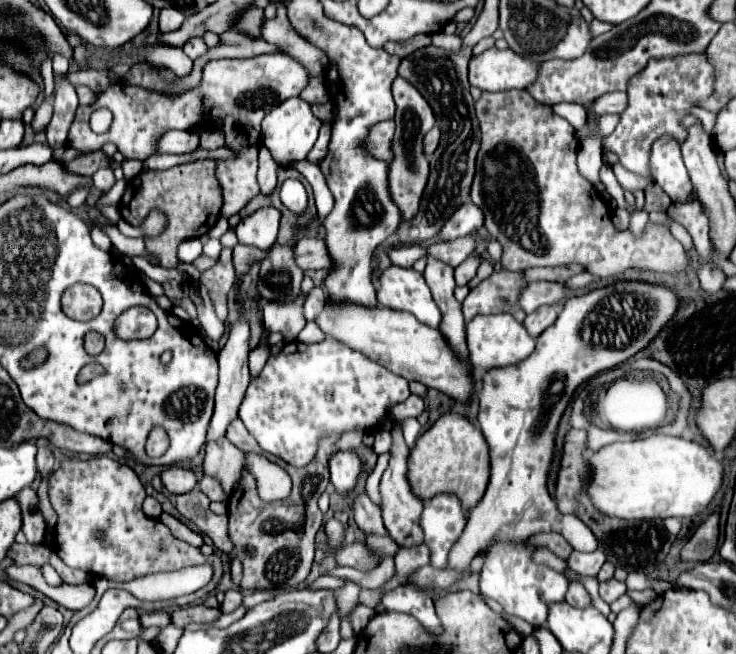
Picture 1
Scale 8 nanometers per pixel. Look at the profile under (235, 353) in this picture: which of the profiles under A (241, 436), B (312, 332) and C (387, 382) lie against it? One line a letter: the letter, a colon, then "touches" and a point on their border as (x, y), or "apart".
A: touches (229, 424)
B: apart
C: touches (243, 396)

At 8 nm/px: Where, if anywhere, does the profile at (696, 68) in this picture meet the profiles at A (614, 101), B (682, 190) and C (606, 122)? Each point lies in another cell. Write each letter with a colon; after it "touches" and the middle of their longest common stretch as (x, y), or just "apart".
A: touches (627, 104)
B: touches (651, 146)
C: touches (615, 127)

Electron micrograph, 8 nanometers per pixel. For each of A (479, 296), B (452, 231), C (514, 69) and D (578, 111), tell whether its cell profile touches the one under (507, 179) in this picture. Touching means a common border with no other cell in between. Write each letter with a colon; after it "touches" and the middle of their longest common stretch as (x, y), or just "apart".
A: touches (511, 270)
B: touches (479, 209)
C: touches (504, 90)
D: touches (565, 119)

